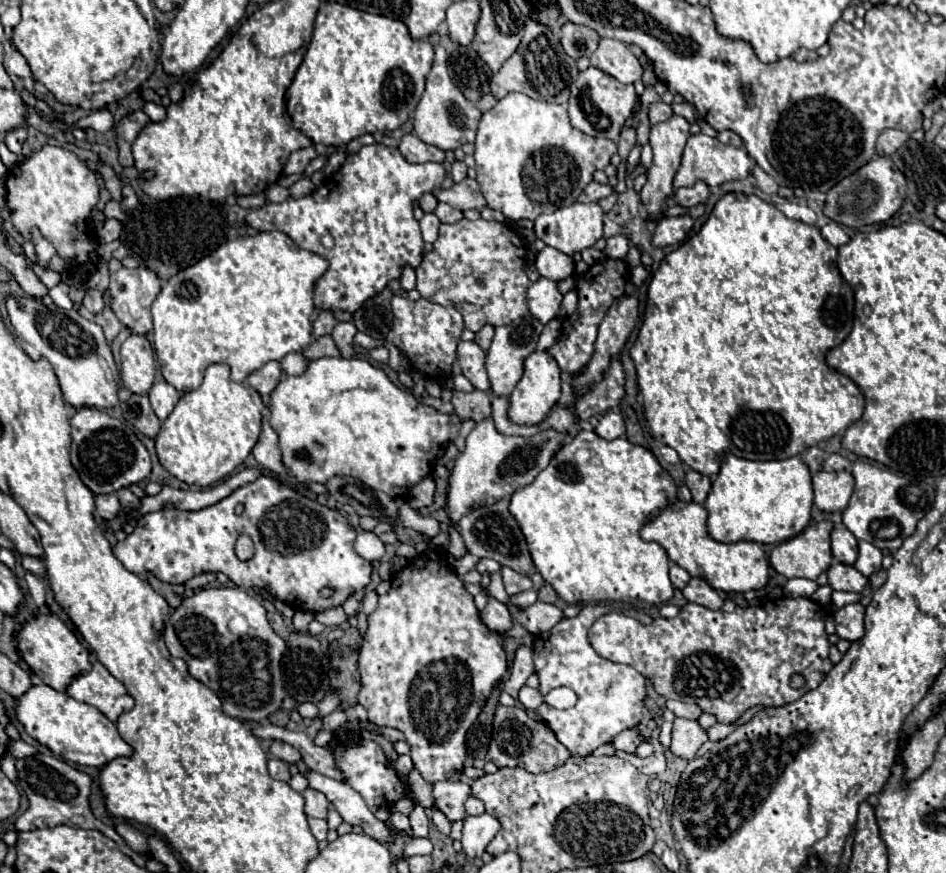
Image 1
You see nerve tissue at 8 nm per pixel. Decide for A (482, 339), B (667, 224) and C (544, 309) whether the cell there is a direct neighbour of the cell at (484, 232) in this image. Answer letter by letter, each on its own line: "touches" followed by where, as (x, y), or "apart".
A: touches (485, 325)
B: apart
C: touches (526, 301)

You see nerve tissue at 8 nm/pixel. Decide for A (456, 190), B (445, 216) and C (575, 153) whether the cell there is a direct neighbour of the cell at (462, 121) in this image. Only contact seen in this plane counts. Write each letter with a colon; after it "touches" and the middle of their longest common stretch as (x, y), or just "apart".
A: apart
B: apart
C: touches (477, 127)

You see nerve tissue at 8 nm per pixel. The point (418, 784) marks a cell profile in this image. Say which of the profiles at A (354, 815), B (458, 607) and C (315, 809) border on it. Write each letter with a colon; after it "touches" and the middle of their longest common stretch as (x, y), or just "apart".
A: apart
B: touches (422, 776)
C: apart

